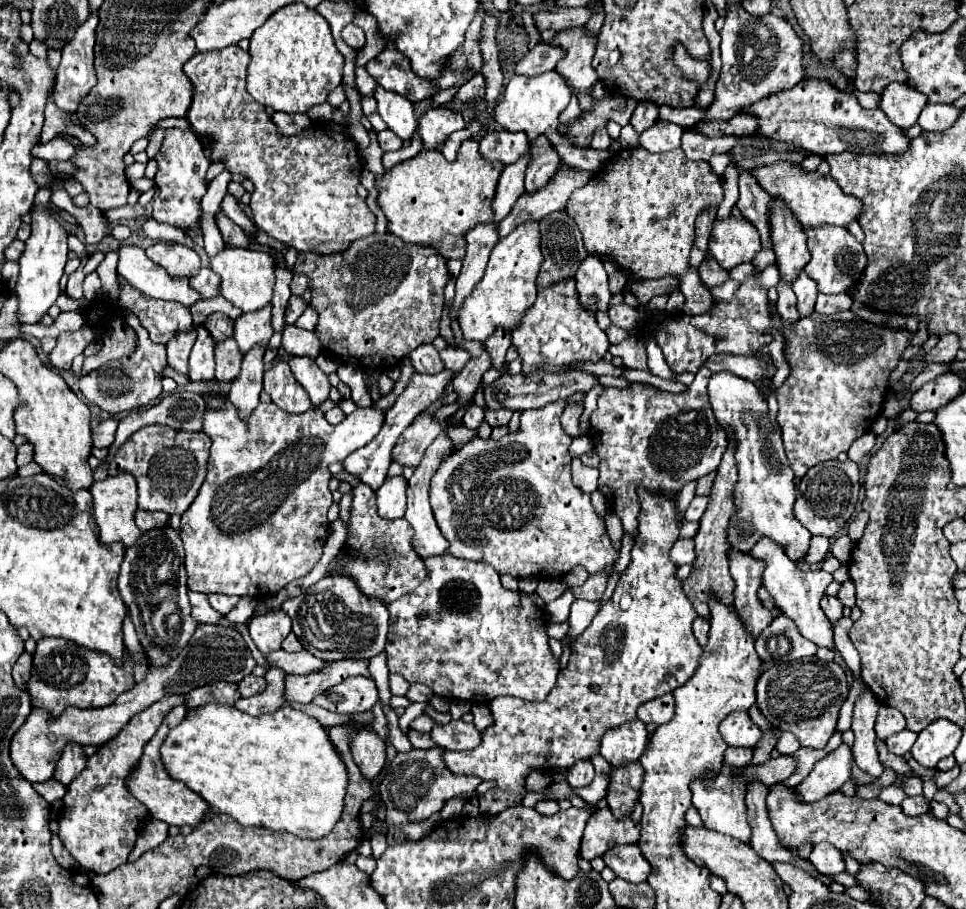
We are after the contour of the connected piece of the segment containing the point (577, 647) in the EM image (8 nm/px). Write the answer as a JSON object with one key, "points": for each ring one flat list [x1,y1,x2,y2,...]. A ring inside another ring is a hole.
{"points":[[637,490,641,498,639,514,639,536,631,552,631,562,621,574,613,598,603,604,593,622,579,634,573,642,573,652,567,666,559,672,555,688,543,702,525,702,515,696,497,696,489,702,493,724,481,732,481,744,465,752,445,752,445,766,453,774,477,776,481,780,495,780,495,788,479,796,479,810,483,814,499,814,511,806,521,804,525,792,527,774,533,770,567,770,579,760,589,760,599,754,601,734,613,726,633,722,637,718,637,708,647,700,665,696,677,686,683,686,699,666,699,656,703,648,693,636,691,624,697,616,689,598,681,590,681,582,675,578,675,564,669,560,669,550,679,538,679,526,683,520,677,518,673,498,663,498],[623,598,629,598,623,606]]}

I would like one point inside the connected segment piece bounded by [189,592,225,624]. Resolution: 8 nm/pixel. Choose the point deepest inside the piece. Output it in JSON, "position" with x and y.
{"position":[200,610]}

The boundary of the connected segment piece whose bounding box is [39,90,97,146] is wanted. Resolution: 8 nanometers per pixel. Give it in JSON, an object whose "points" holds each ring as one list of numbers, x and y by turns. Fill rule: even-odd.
{"points":[[53,90,49,92,49,102,47,102,47,108,45,108,45,126,43,126,43,132,41,132,41,144,53,140,59,132,65,132,65,134,71,134,75,138,79,138,85,146,93,146,97,140,91,132,87,132,85,128,73,124,65,112,61,112,57,108,57,104,53,102]]}

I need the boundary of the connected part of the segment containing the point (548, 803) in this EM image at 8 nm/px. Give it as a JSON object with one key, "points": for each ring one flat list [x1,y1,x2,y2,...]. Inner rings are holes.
{"points":[[541,800,541,802,537,802,535,810,537,810,539,814,553,816,553,814,557,814,557,812,559,812,559,804,557,804,555,800]]}

